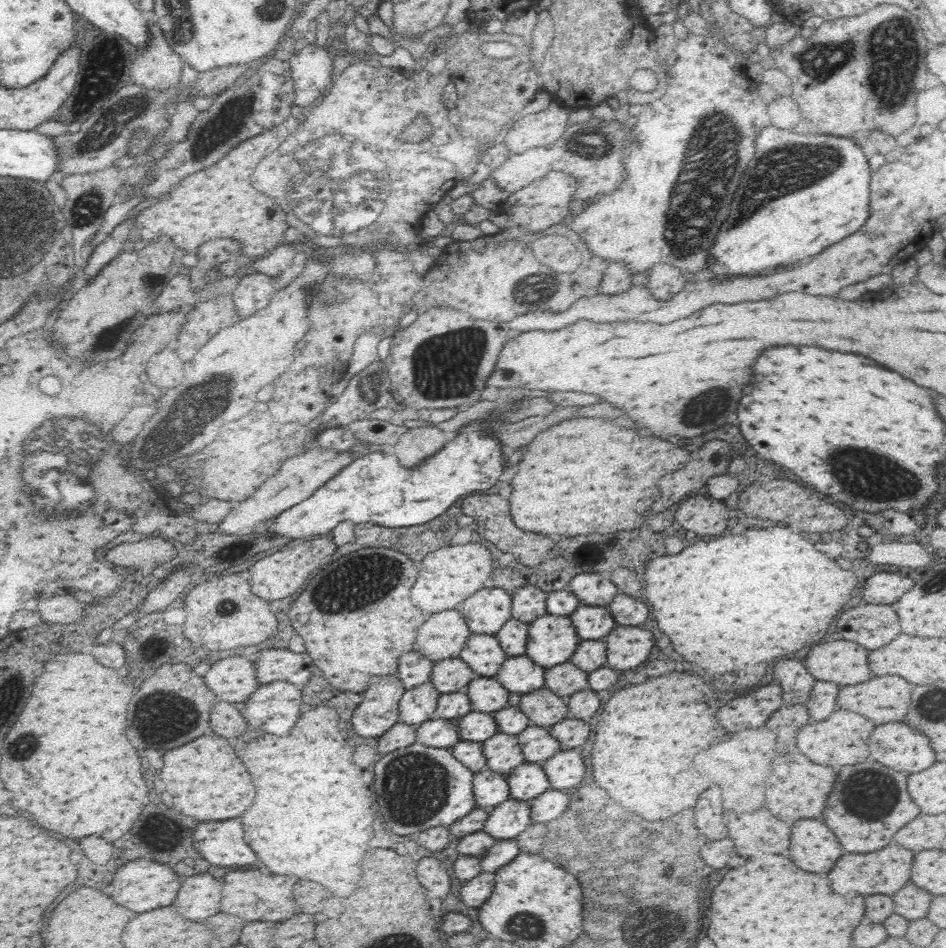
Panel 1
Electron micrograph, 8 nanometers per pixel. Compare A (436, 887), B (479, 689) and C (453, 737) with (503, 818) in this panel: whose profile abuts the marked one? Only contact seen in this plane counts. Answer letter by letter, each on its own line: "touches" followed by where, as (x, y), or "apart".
A: apart
B: apart
C: apart

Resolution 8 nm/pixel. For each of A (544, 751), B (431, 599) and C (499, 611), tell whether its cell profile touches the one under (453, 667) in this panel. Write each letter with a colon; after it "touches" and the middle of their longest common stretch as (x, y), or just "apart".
A: apart
B: apart
C: apart

